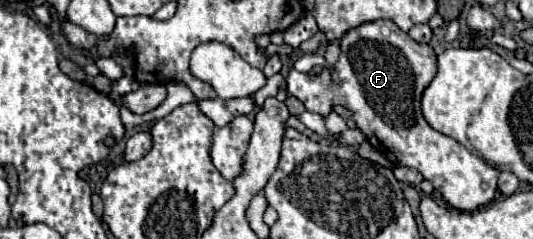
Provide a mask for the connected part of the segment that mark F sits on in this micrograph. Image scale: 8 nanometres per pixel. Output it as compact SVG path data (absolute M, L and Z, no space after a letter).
M380 18L350 28L340 38L340 56L334 66L326 66L320 74L290 70L286 90L296 96L308 112L320 114L322 118L326 118L334 106L348 108L368 142L390 162L418 170L452 208L466 212L476 210L494 200L500 172L470 154L460 142L436 132L424 120L420 100L436 76L436 68L436 52L430 44L412 40L392 20Z

